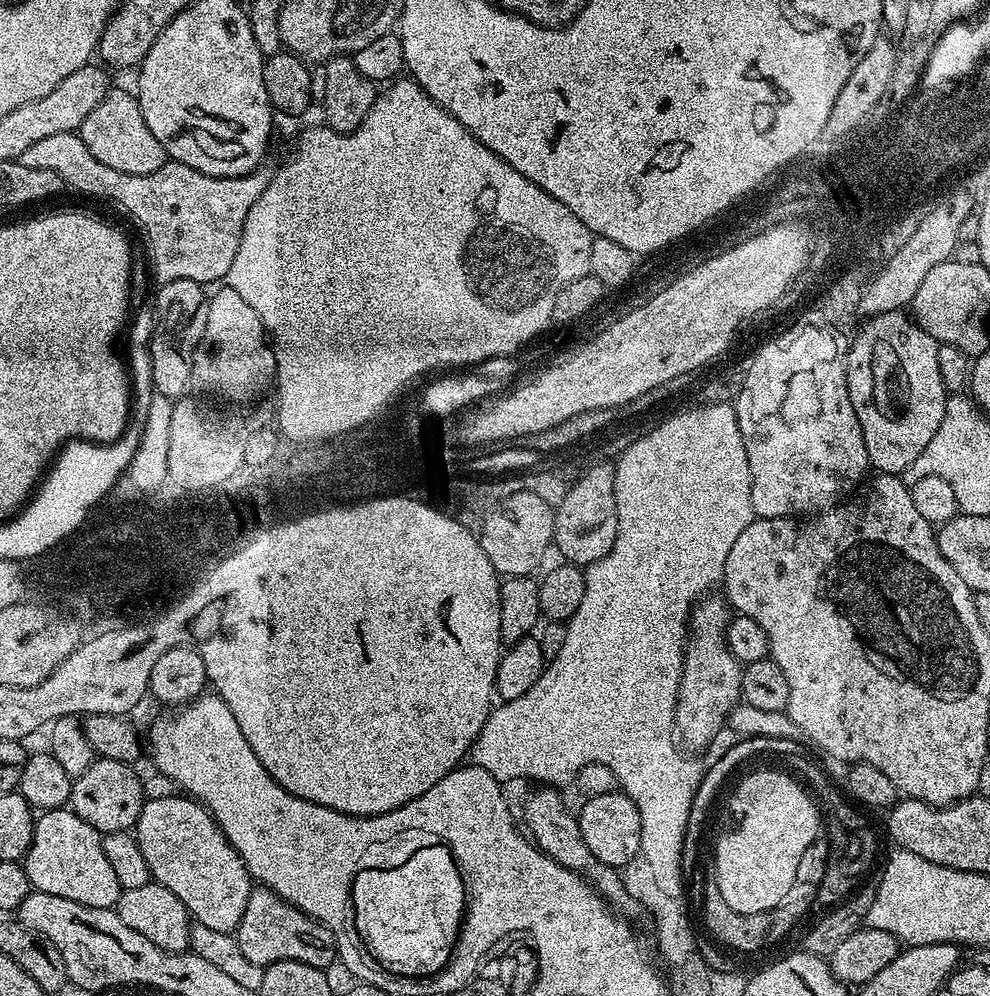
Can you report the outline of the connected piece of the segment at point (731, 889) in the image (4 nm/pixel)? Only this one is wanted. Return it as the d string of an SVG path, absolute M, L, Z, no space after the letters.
M773 770L753 771L732 792L732 801L728 804L729 810L732 811L732 821L729 822L728 829L721 834L720 841L716 844L716 867L714 867L718 890L721 891L727 905L733 910L738 910L741 914L758 914L759 911L768 911L771 908L778 907L788 896L793 895L793 888L796 882L795 870L798 867L798 862L802 862L806 850L816 844L816 835L822 832L821 809L818 807L817 801L808 792L809 797L804 793L806 791L805 785L795 775L787 772L775 772Z

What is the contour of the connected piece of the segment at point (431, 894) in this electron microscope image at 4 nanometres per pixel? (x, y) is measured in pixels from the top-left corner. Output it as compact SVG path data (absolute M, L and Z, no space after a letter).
M429 850L412 852L416 860L396 868L396 872L376 872L368 868L360 880L356 880L356 912L360 912L360 928L368 936L368 944L376 948L376 956L384 960L384 972L400 974L400 980L420 980L420 974L437 974L452 958L460 926L466 911L466 897L461 875L449 852Z

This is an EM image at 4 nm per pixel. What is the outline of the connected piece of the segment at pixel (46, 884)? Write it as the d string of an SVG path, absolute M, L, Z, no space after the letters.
M68 806L41 811L35 817L35 822L32 841L22 861L33 889L54 894L58 898L70 898L70 902L82 902L82 906L115 909L122 889L106 858L106 850L102 850L101 832L94 830L90 822L82 822L82 818L78 818L78 814Z

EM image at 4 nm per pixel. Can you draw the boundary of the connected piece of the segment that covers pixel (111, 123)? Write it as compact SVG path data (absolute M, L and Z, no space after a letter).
M110 90L90 114L80 123L78 134L82 142L86 142L86 150L113 170L122 170L122 174L154 174L166 162L164 147L154 134L150 134L150 126L146 118L142 118L140 101L128 92Z

